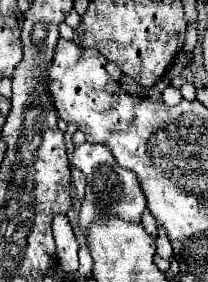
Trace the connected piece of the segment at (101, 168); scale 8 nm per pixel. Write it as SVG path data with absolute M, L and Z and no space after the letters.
M89 142L75 146L71 164L81 170L87 178L87 194L83 198L83 206L79 214L79 226L83 228L83 232L87 230L87 224L99 216L99 212L117 212L119 216L123 216L123 220L141 220L141 214L147 208L147 200L145 200L145 194L141 192L139 180L135 172L125 170L117 164L117 160L113 158L107 146L89 144Z

